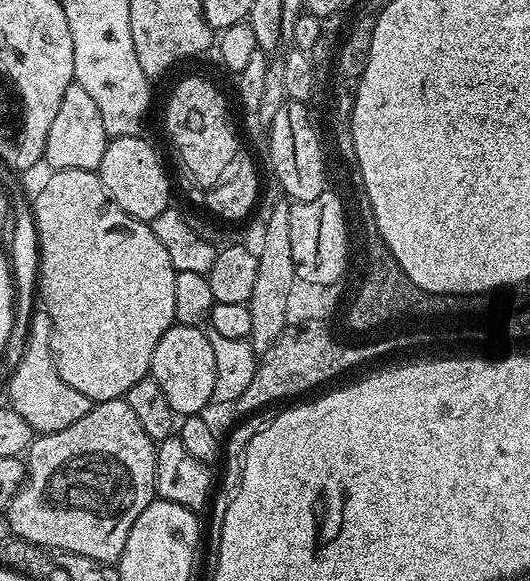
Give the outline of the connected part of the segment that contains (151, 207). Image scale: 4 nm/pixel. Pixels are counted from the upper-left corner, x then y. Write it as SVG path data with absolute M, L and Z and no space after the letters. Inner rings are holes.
M137 134L110 138L104 148L104 160L96 171L108 196L128 216L149 224L164 211L171 209L170 178L158 150L145 136Z

